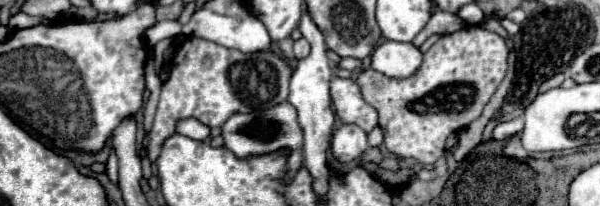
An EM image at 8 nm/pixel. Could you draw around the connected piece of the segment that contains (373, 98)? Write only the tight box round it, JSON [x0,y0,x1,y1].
[356,25,508,165]

